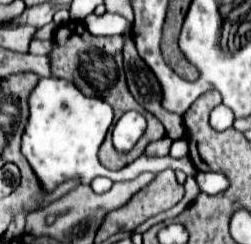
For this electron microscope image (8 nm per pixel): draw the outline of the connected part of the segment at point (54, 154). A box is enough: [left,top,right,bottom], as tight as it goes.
[21,79,197,193]

